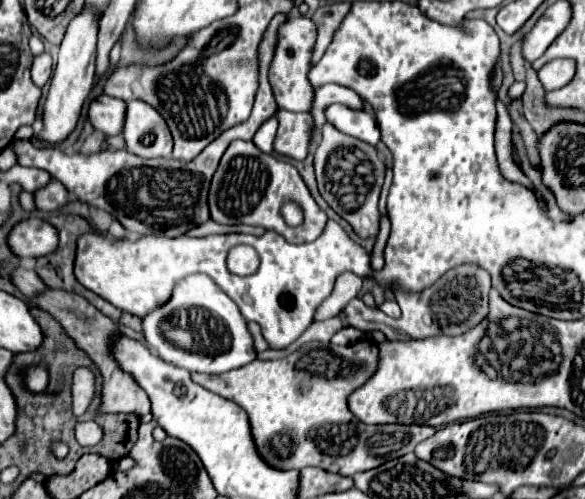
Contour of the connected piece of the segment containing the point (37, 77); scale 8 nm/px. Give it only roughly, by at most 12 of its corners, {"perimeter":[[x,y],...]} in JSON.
{"perimeter":[[35,56],[31,68],[33,84],[43,88],[51,78],[51,56]]}

